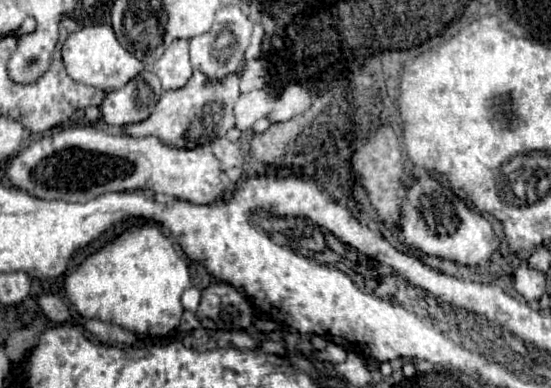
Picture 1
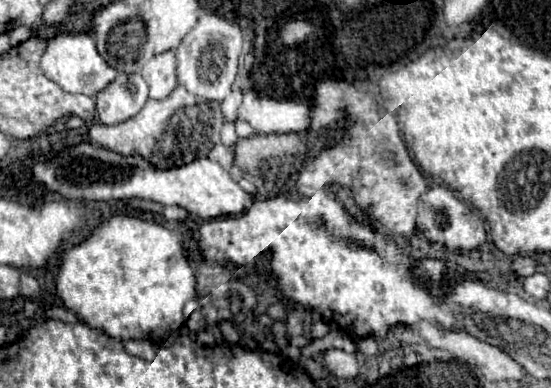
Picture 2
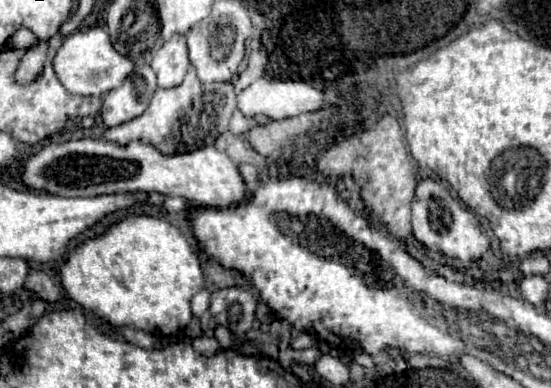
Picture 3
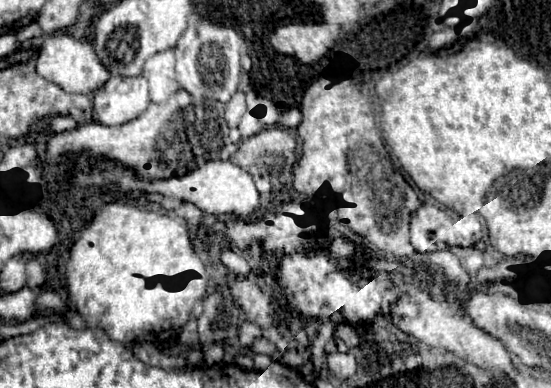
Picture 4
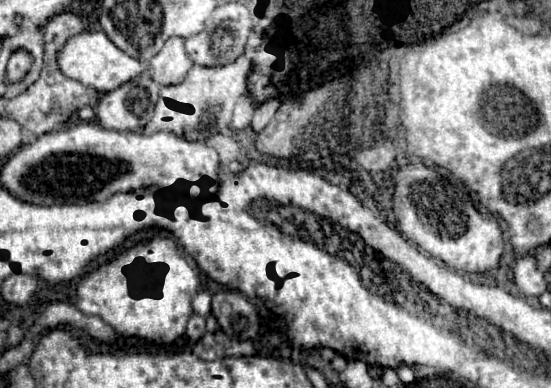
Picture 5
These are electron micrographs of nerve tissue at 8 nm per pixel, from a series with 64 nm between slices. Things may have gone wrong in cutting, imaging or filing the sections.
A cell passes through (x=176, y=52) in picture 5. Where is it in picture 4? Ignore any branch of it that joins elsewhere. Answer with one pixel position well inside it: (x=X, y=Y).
(x=161, y=72)

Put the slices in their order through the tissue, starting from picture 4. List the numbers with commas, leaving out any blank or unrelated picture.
4, 2, 3, 1, 5

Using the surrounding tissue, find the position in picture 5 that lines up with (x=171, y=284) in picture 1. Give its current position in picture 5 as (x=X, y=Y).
(x=180, y=287)

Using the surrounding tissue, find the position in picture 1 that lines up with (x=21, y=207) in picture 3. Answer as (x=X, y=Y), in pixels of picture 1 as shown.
(x=20, y=210)

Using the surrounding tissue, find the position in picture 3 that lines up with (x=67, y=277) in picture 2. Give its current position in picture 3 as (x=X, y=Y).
(x=72, y=265)

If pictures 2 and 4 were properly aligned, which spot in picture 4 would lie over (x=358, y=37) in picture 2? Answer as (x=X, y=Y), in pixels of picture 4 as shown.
(x=354, y=44)

